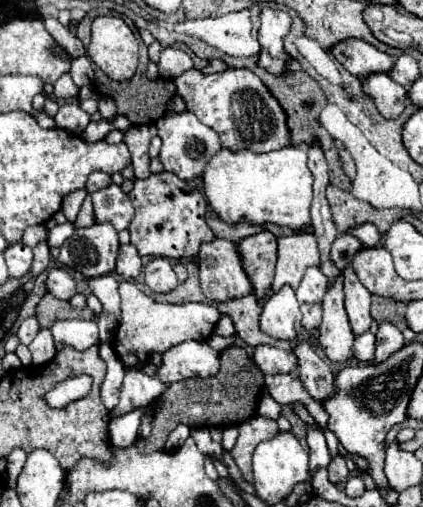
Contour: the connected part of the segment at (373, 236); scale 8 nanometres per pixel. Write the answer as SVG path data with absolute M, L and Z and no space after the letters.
M365 223L363 227L357 227L357 229L349 231L349 233L353 233L355 237L359 237L367 247L375 247L377 243L381 243L381 235L379 235L379 231L375 231L375 227L369 225L369 223Z

